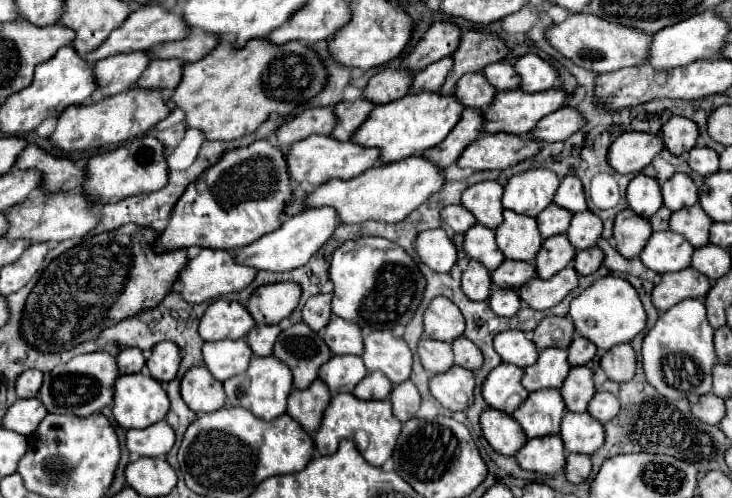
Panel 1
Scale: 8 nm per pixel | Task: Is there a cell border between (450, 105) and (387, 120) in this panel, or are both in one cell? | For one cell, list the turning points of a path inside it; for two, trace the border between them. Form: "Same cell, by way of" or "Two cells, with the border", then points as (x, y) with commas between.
Same cell, by way of (444, 126), (409, 121)

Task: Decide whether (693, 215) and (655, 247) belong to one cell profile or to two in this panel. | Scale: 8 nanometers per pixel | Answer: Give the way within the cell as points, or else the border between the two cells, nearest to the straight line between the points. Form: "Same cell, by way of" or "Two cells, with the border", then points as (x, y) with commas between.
Two cells, with the border (669, 229), (684, 236), (684, 238), (686, 238), (686, 240), (688, 240), (688, 242), (690, 242), (690, 244), (693, 247)

